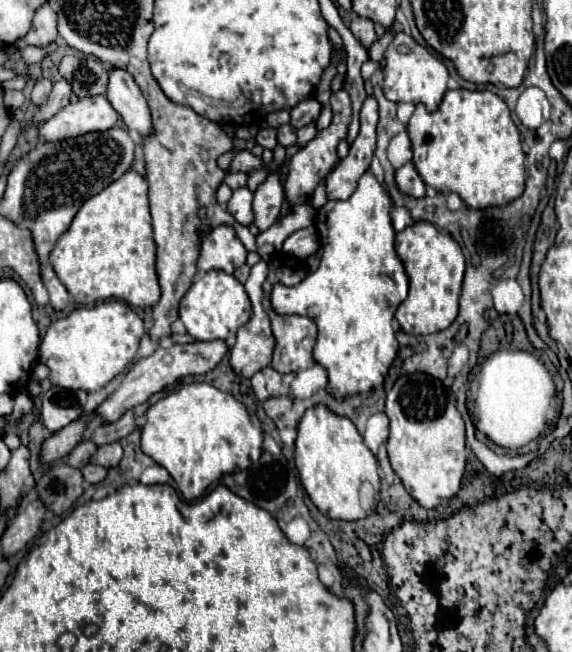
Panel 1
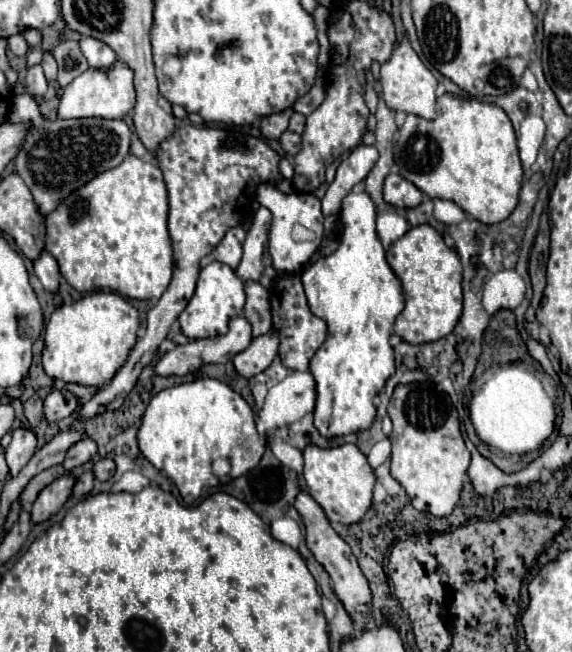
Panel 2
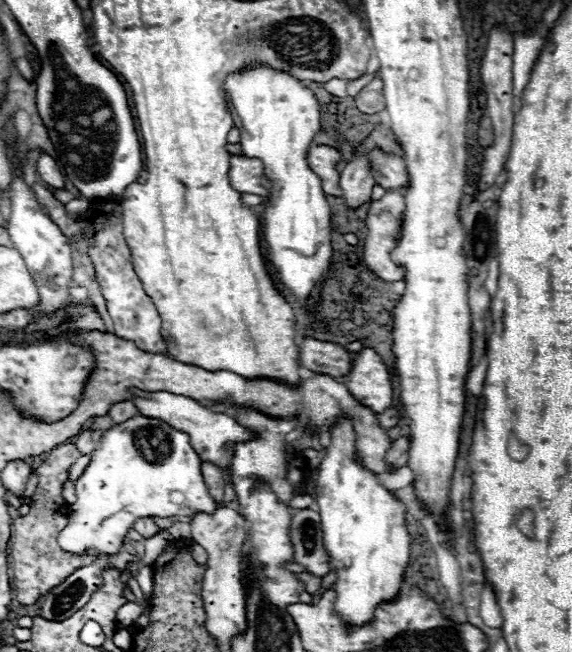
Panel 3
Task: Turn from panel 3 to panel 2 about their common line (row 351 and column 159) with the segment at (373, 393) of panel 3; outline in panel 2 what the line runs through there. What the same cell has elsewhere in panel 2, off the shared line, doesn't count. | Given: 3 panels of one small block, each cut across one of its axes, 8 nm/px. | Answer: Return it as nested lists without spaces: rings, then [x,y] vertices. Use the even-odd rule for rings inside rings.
[[[236,316],[230,320],[228,324],[228,332],[214,336],[214,338],[200,338],[200,340],[190,340],[188,344],[182,346],[174,346],[170,352],[166,352],[160,362],[154,366],[154,374],[160,376],[170,376],[170,374],[186,374],[192,372],[196,368],[200,368],[202,364],[224,364],[228,360],[232,360],[238,352],[242,352],[252,340],[252,326],[244,316]]]

